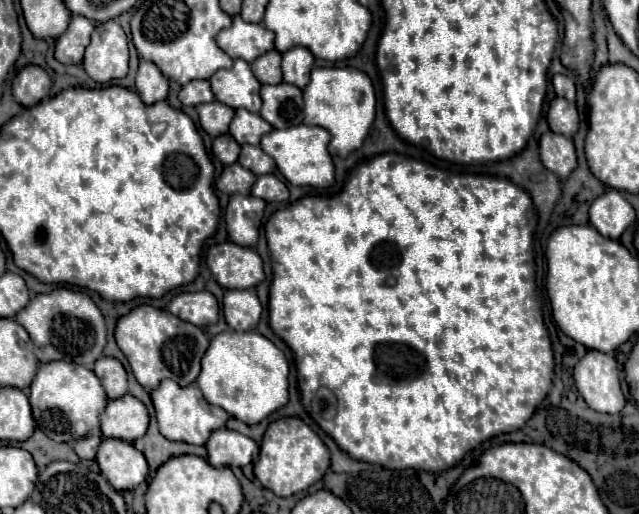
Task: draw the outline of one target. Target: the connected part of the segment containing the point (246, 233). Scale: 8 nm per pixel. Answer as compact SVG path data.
M232 195L224 215L230 241L242 247L254 247L260 235L256 215L264 215L264 207L266 201L254 195Z

